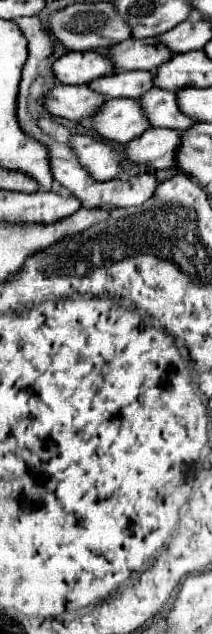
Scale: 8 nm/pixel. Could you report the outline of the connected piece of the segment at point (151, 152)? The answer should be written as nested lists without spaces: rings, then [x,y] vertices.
[[[149,128],[143,136],[131,140],[125,146],[129,160],[145,164],[153,170],[171,168],[175,164],[175,152],[181,142],[181,132],[169,128]]]

